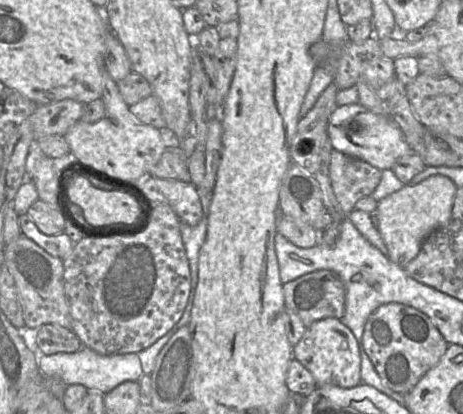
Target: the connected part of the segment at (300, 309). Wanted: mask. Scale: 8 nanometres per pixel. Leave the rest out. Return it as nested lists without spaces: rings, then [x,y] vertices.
[[[317,270],[283,284],[285,306],[292,309],[308,326],[325,319],[341,319],[345,313],[346,290],[343,281],[333,271]]]

